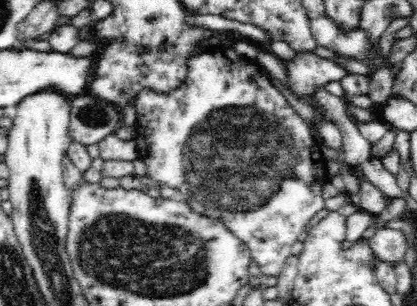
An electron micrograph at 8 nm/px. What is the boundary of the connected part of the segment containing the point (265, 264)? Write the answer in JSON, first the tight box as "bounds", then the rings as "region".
{"bounds":[134,48,329,279],"region":[[[230,48],[207,50],[189,57],[186,63],[187,76],[179,88],[171,90],[169,94],[141,90],[135,97],[136,135],[134,142],[139,154],[138,160],[145,163],[146,174],[151,180],[177,189],[180,198],[184,199],[194,212],[223,221],[228,230],[247,243],[252,260],[257,262],[261,272],[266,274],[266,278],[274,279],[281,272],[283,263],[291,256],[291,247],[298,242],[305,226],[319,211],[324,209],[325,199],[321,195],[321,189],[329,181],[329,176],[325,169],[326,160],[322,156],[320,143],[309,132],[310,128],[301,116],[287,103],[285,96],[275,88],[270,78],[262,74],[261,67],[257,63],[246,62]]]}

